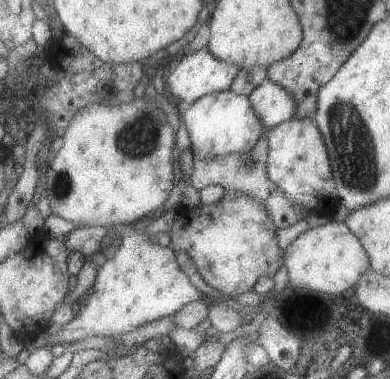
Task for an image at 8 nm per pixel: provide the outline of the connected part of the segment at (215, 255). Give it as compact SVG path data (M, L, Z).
M226 190L219 203L194 207L177 206L171 231L170 247L185 251L195 262L205 283L227 295L239 297L251 291L259 277L273 278L285 263L279 247L278 231L266 207L258 199L235 190Z

